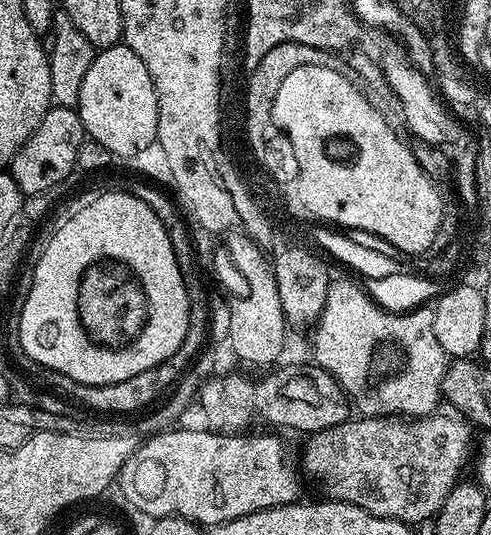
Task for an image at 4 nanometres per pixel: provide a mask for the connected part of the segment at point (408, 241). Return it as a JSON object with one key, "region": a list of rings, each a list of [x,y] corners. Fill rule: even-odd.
{"region":[[[305,65],[301,69],[293,69],[293,77],[280,90],[280,103],[277,105],[275,115],[285,121],[285,126],[292,129],[292,136],[296,138],[297,150],[301,166],[303,166],[303,199],[307,199],[307,207],[311,207],[311,211],[319,211],[319,221],[326,223],[340,223],[343,227],[352,227],[355,231],[368,231],[371,235],[376,235],[379,239],[384,239],[387,243],[392,243],[396,247],[396,252],[404,251],[407,255],[419,255],[422,251],[430,252],[432,250],[431,240],[433,227],[439,223],[439,217],[445,211],[443,199],[439,195],[435,195],[434,178],[428,176],[423,171],[414,150],[399,140],[399,135],[390,127],[392,125],[389,119],[382,115],[378,106],[374,102],[371,103],[347,80],[348,76],[342,71],[334,71],[333,69],[325,69],[321,65]]]}

